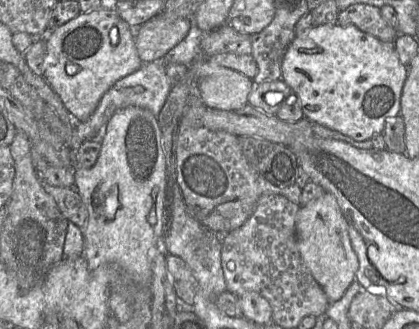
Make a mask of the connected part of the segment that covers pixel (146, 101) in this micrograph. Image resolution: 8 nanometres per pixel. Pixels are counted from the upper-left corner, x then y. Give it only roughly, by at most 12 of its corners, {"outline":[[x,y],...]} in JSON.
{"outline":[[163,58],[118,80],[87,121],[82,141],[102,143],[119,110],[137,106],[158,117],[173,85]]}

